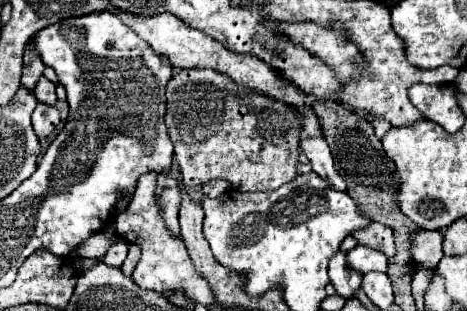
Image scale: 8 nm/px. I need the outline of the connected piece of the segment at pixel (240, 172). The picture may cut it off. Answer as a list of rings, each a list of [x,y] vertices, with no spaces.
[[[180,69],[178,73],[174,73],[174,77],[168,81],[166,87],[166,99],[168,99],[168,109],[166,109],[166,125],[168,125],[168,133],[170,139],[174,143],[174,159],[180,165],[180,175],[184,181],[184,189],[188,191],[192,200],[201,204],[203,200],[202,187],[206,181],[212,179],[226,179],[234,189],[238,191],[274,191],[278,187],[282,187],[284,183],[292,181],[298,173],[296,173],[296,165],[298,165],[298,141],[300,141],[300,133],[302,133],[302,113],[294,107],[294,105],[286,105],[274,97],[262,95],[262,93],[242,93],[238,89],[238,85],[224,73],[214,71],[214,69]]]

